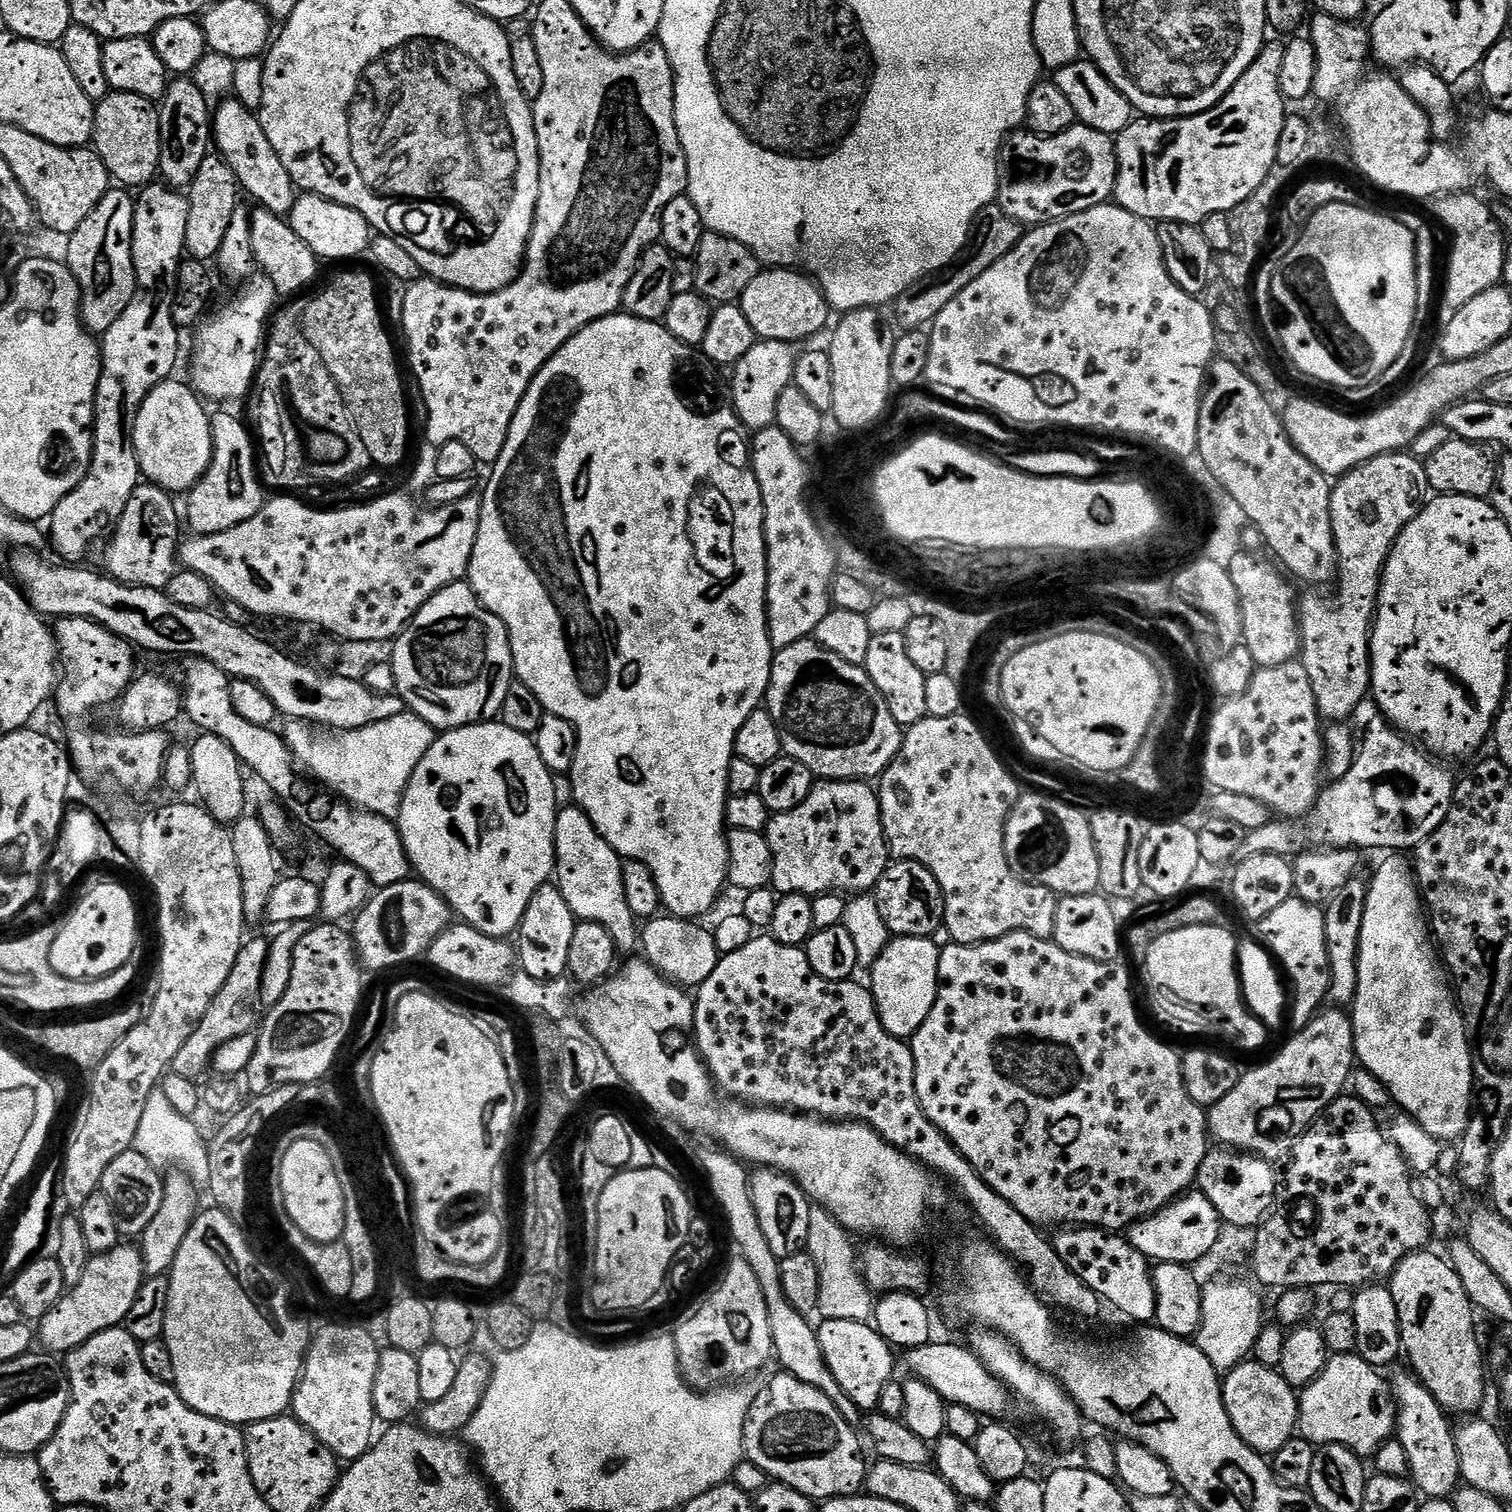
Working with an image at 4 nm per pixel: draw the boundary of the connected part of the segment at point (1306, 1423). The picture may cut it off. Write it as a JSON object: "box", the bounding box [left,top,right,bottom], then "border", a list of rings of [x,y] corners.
{"box":[1299,1354,1396,1457],"border":[[[1355,1354],[1333,1355],[1316,1381],[1299,1393],[1299,1435],[1317,1446],[1337,1444],[1346,1446],[1355,1456],[1375,1457],[1376,1451],[1386,1441],[1393,1439],[1396,1430],[1396,1401],[1392,1398],[1389,1381],[1385,1377],[1383,1380],[1380,1376],[1383,1375],[1372,1365],[1366,1363],[1361,1356]]]}

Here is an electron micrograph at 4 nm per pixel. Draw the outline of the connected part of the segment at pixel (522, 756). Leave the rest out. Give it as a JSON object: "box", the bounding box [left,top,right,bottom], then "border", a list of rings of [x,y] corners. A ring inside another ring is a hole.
{"box":[398,722,556,938],"border":[[[481,722],[468,724],[465,728],[449,728],[443,734],[437,735],[436,740],[426,750],[422,762],[418,762],[418,770],[410,778],[400,803],[398,827],[400,837],[406,846],[408,861],[412,863],[412,871],[425,884],[429,884],[438,894],[442,894],[446,903],[452,907],[453,913],[463,923],[476,928],[482,934],[497,938],[508,938],[519,929],[522,918],[526,914],[526,906],[530,906],[530,898],[543,884],[553,879],[556,867],[556,847],[554,846],[554,826],[556,825],[556,788],[552,785],[553,773],[538,758],[536,741],[526,734],[518,734],[518,730],[510,730],[510,726],[499,722]]]}

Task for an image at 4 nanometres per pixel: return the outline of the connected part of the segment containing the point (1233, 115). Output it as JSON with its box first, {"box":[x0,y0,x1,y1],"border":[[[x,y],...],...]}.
{"box":[1114,43,1286,225],"border":[[[1265,43],[1264,48],[1258,54],[1258,58],[1254,58],[1254,62],[1246,70],[1246,74],[1242,74],[1242,78],[1238,78],[1238,82],[1234,82],[1234,86],[1228,91],[1222,99],[1210,110],[1200,112],[1196,116],[1182,116],[1179,118],[1136,118],[1128,125],[1126,130],[1122,130],[1115,137],[1116,146],[1116,191],[1114,193],[1115,203],[1121,208],[1125,208],[1130,214],[1134,214],[1138,218],[1149,222],[1167,222],[1169,224],[1195,224],[1200,225],[1204,219],[1210,214],[1218,214],[1219,212],[1230,213],[1234,210],[1234,206],[1238,206],[1242,202],[1246,202],[1246,198],[1250,198],[1250,194],[1254,194],[1254,190],[1258,190],[1258,186],[1262,186],[1266,174],[1270,174],[1270,170],[1276,165],[1276,155],[1278,154],[1278,138],[1282,135],[1282,122],[1286,115],[1286,101],[1282,90],[1280,89],[1280,79],[1282,78],[1282,58],[1284,57],[1284,44]]]}

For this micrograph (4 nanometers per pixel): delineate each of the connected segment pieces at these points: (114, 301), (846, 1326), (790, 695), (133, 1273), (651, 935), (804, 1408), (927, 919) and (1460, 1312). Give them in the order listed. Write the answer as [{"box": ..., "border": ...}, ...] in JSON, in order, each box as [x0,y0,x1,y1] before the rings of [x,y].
[{"box":[66,186,136,334],"border":[[[123,186],[109,187],[107,194],[94,206],[94,210],[67,237],[68,257],[66,263],[80,287],[80,303],[85,328],[93,334],[103,334],[114,326],[118,318],[130,306],[136,293],[136,271],[132,257],[134,234],[133,193]]]},{"box":[816,1320,896,1410],"border":[[[837,1320],[819,1321],[816,1333],[818,1346],[822,1346],[822,1354],[826,1358],[826,1366],[830,1366],[830,1374],[838,1378],[838,1386],[842,1386],[844,1393],[861,1410],[879,1409],[882,1390],[893,1383],[896,1372],[894,1349],[888,1341],[880,1337],[879,1332],[871,1323],[863,1320]]]},{"box":[766,638,905,781],"border":[[[815,638],[794,642],[773,655],[766,707],[778,726],[783,755],[798,758],[798,762],[810,766],[813,777],[824,780],[875,781],[894,762],[904,741],[905,729],[894,722],[886,698],[878,694],[878,686],[870,682],[863,667],[838,658]]]},{"box":[38,1242,145,1354],"border":[[[124,1242],[111,1248],[109,1252],[93,1255],[86,1266],[86,1274],[82,1274],[82,1282],[78,1286],[68,1288],[56,1307],[38,1321],[38,1340],[45,1344],[52,1354],[73,1352],[82,1342],[94,1338],[94,1334],[102,1334],[102,1330],[121,1327],[130,1314],[130,1306],[134,1306],[134,1298],[138,1298],[140,1288],[145,1282],[144,1259],[139,1247]]]},{"box":[640,914,722,990],"border":[[[657,914],[643,925],[640,933],[640,944],[643,955],[648,963],[652,964],[659,972],[668,977],[673,984],[692,990],[710,974],[714,974],[714,966],[721,958],[722,953],[715,944],[715,938],[711,931],[704,929],[703,923],[692,918],[673,916],[671,914]]]},{"box":[744,1371,866,1502],"border":[[[781,1371],[763,1389],[757,1391],[750,1406],[750,1414],[744,1427],[744,1455],[754,1466],[758,1466],[773,1481],[790,1486],[806,1494],[813,1502],[833,1500],[839,1496],[857,1495],[866,1484],[866,1463],[864,1452],[860,1449],[860,1440],[856,1437],[857,1429],[842,1418],[842,1414],[814,1386],[806,1386],[790,1373]]]},{"box":[874,860,944,938],"border":[[[896,860],[895,862],[889,863],[888,869],[882,874],[880,881],[876,883],[874,895],[876,898],[876,905],[878,906],[878,914],[882,914],[882,922],[886,922],[888,931],[893,937],[909,936],[910,938],[922,938],[926,936],[932,938],[937,935],[935,933],[936,931],[941,931],[941,929],[944,928],[944,895],[942,894],[942,886],[938,886],[938,878],[934,878],[934,874],[930,874],[930,870],[918,862],[914,862],[913,860]]]},{"box":[1390,1250,1486,1417],"border":[[[1421,1250],[1410,1253],[1393,1270],[1390,1287],[1398,1306],[1407,1367],[1416,1373],[1426,1390],[1434,1394],[1445,1412],[1453,1417],[1463,1412],[1479,1413],[1476,1411],[1484,1400],[1486,1352],[1483,1347],[1480,1349],[1480,1340],[1476,1337],[1474,1309],[1466,1290],[1462,1290],[1462,1278],[1458,1278],[1443,1255]]]}]

